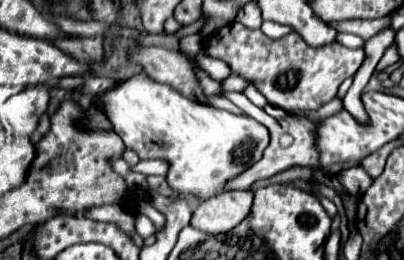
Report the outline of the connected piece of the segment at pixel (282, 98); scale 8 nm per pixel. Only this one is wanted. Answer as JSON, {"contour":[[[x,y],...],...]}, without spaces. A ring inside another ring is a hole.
{"contour":[[[233,21],[217,31],[213,39],[205,43],[205,53],[225,61],[235,75],[253,81],[271,105],[285,111],[319,109],[329,103],[337,95],[339,85],[353,77],[365,59],[363,47],[349,49],[341,43],[331,43],[313,49],[295,31],[283,39],[269,39],[261,33],[261,29],[247,29],[245,25],[239,25],[239,21]]]}

